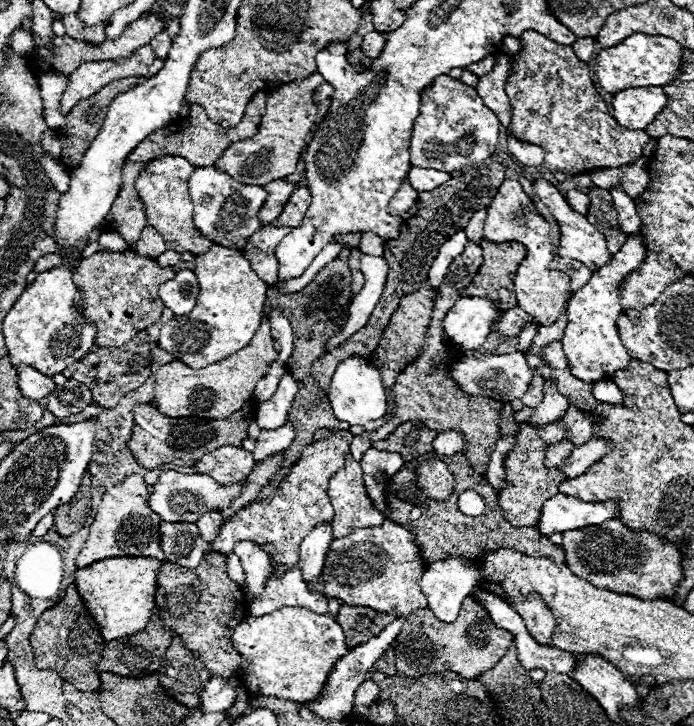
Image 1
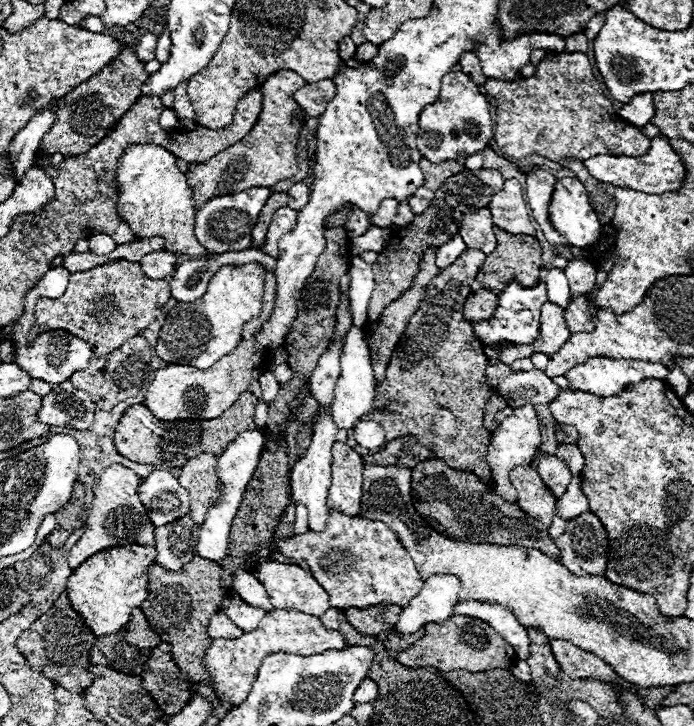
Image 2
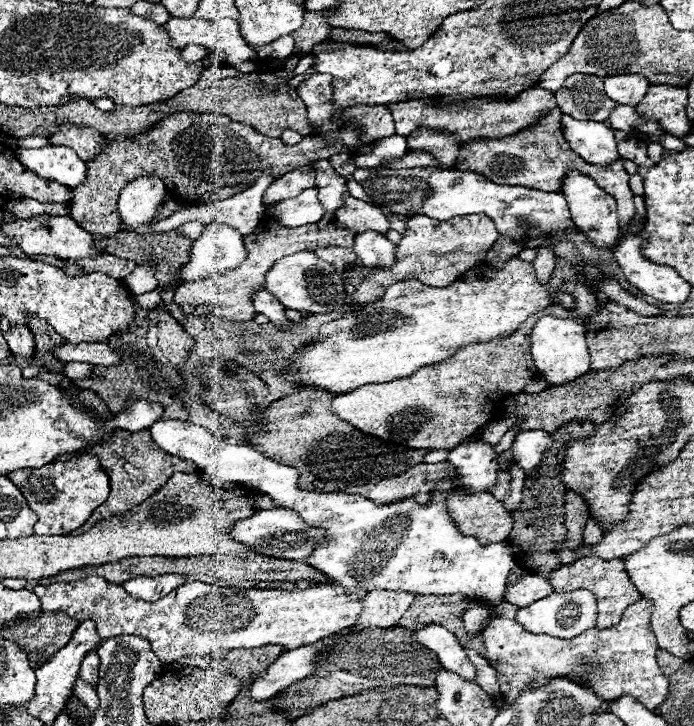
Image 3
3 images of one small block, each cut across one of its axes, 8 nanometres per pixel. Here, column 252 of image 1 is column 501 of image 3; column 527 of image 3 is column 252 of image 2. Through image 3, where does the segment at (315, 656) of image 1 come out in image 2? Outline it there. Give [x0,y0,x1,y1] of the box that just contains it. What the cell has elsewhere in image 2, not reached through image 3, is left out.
[204,608,346,706]

